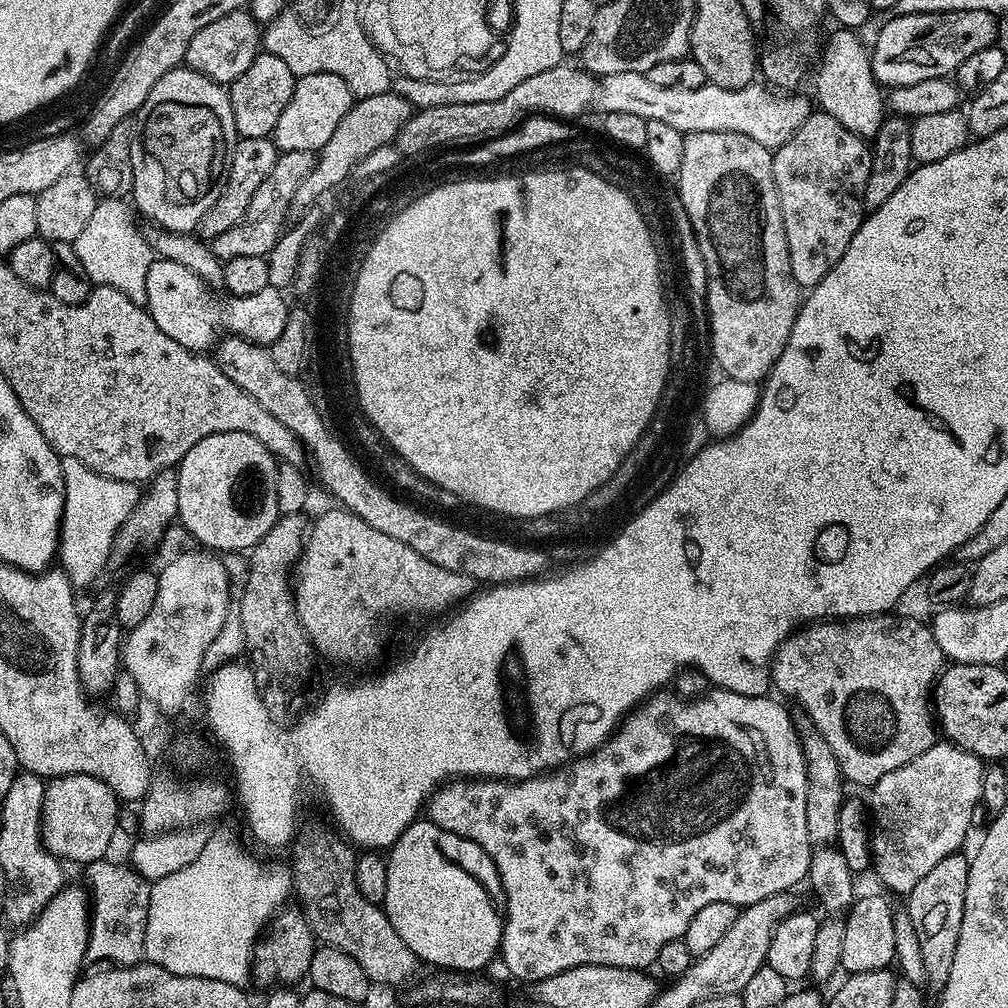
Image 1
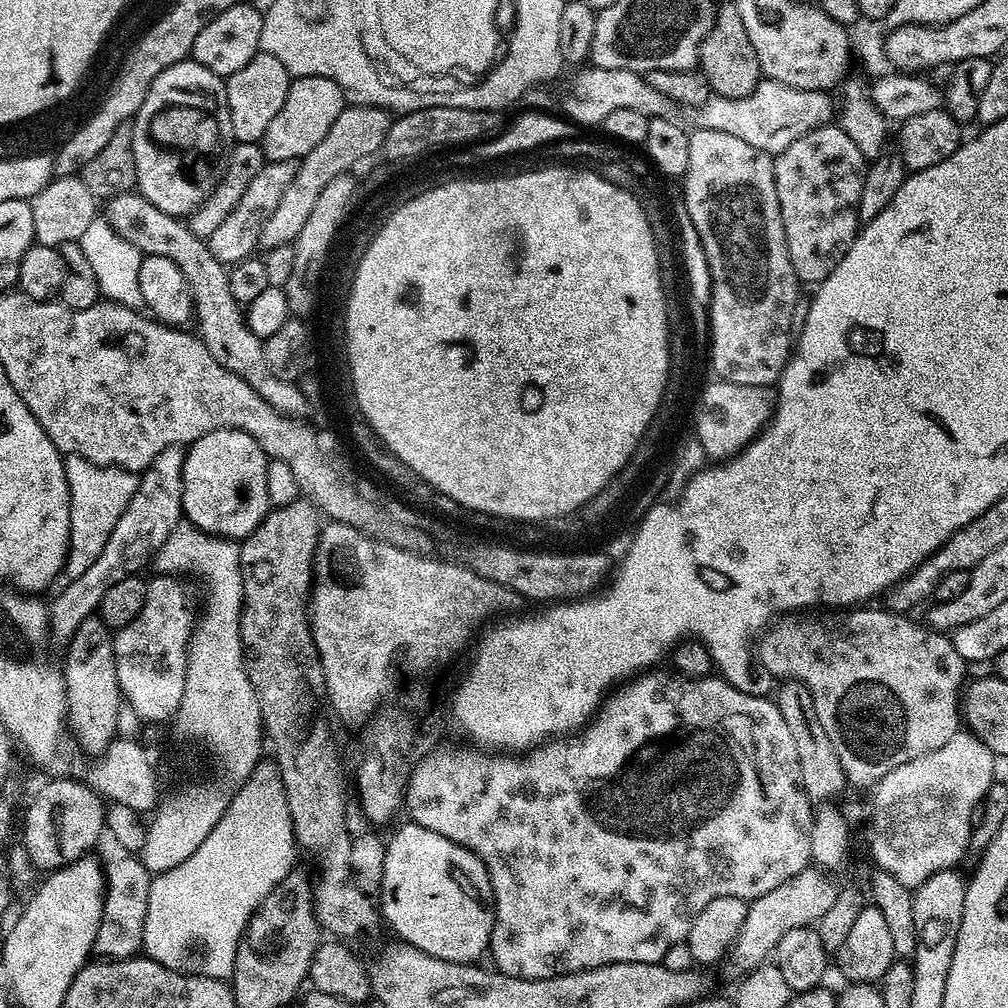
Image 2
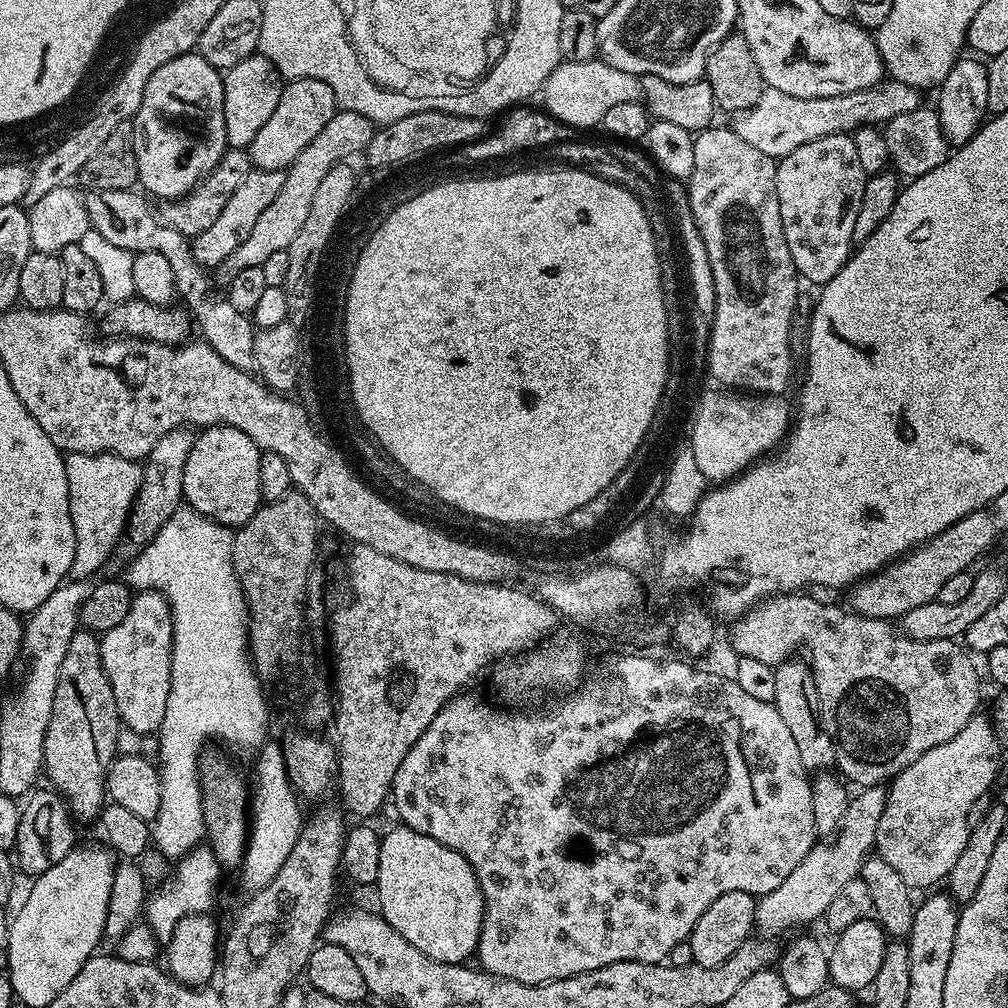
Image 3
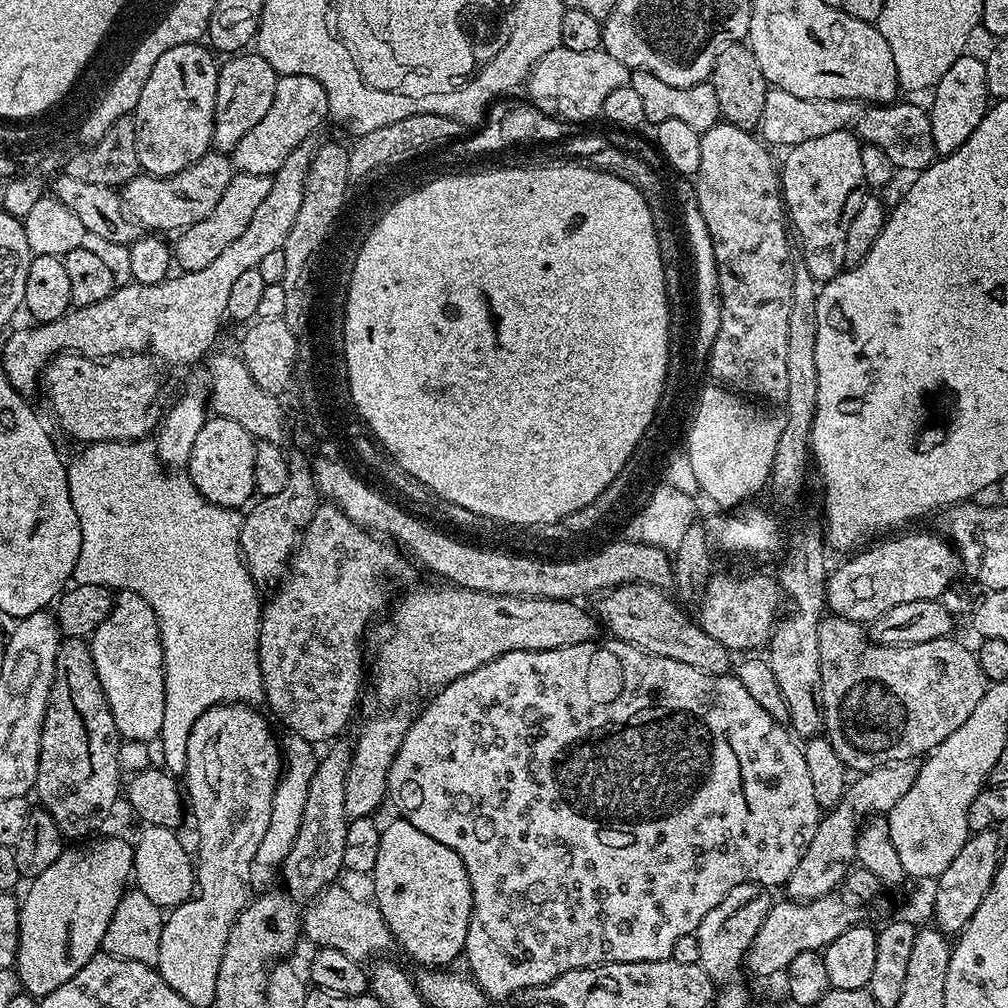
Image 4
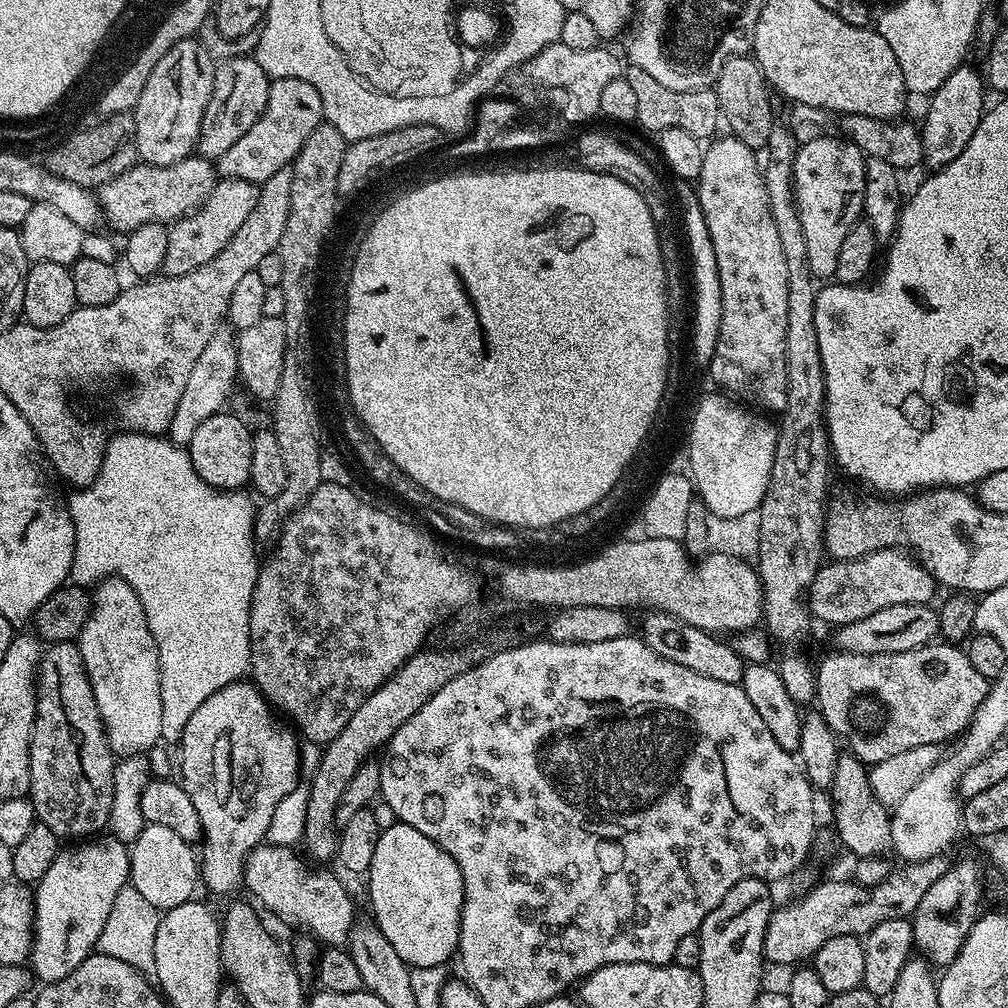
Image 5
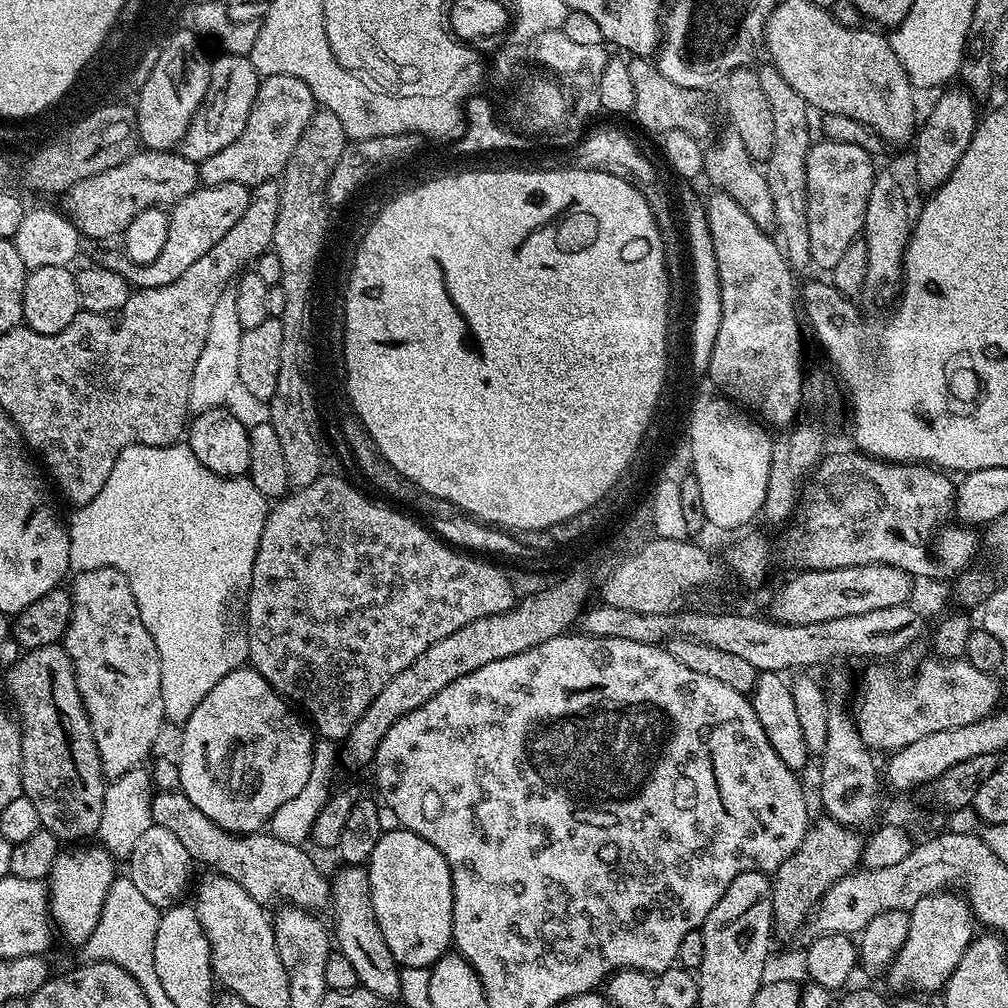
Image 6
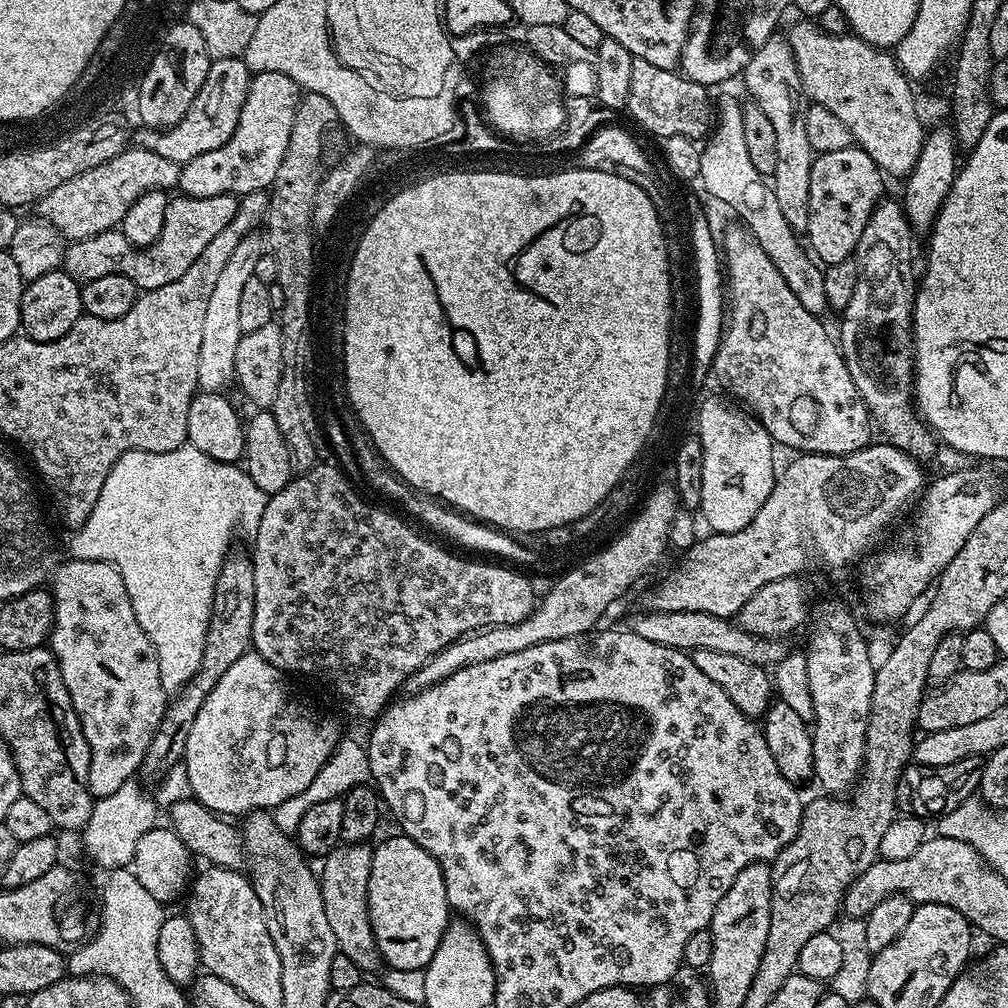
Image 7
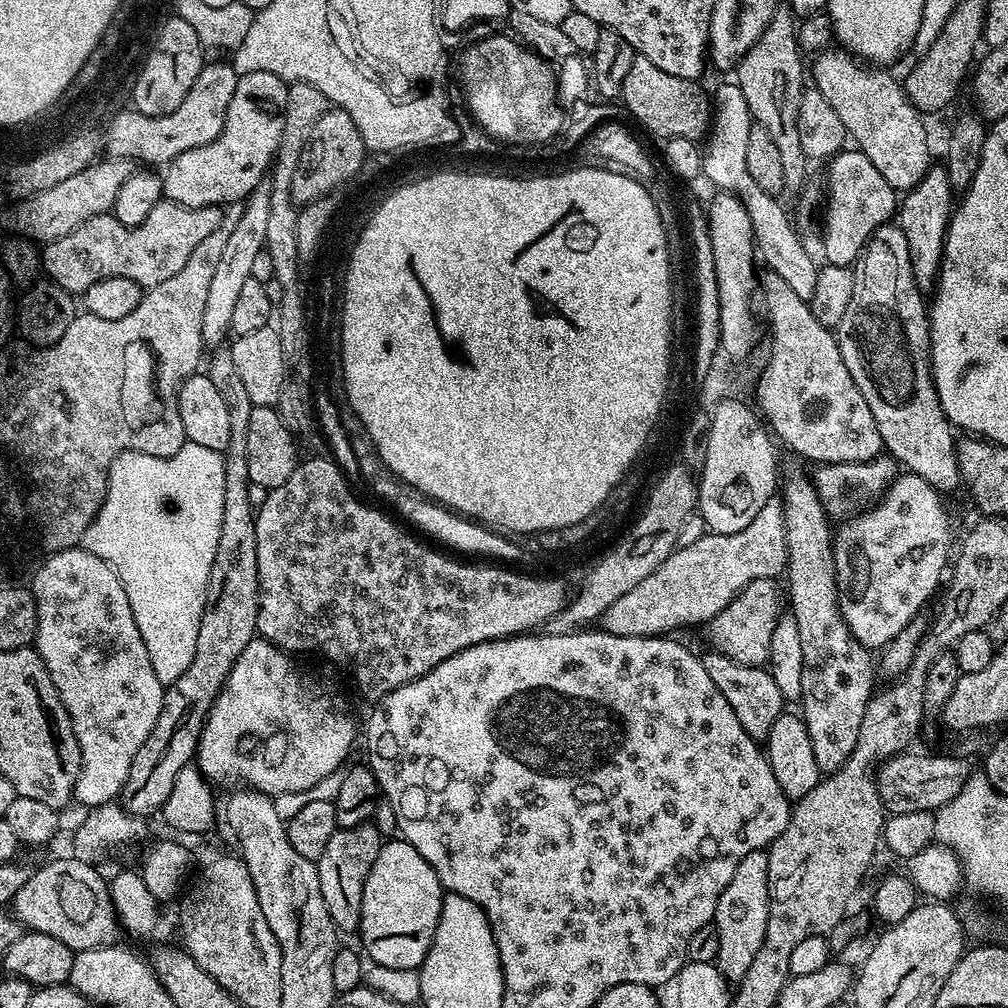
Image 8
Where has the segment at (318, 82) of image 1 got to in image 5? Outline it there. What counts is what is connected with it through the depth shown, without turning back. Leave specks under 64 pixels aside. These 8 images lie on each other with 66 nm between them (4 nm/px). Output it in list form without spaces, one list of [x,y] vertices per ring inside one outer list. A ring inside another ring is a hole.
[[[302,78],[273,79],[268,86],[266,110],[258,122],[254,122],[254,126],[220,156],[219,175],[229,180],[249,180],[257,186],[263,184],[278,174],[278,170],[293,163],[303,144],[323,120],[322,98],[318,98],[318,90],[314,90],[310,82],[302,82]]]

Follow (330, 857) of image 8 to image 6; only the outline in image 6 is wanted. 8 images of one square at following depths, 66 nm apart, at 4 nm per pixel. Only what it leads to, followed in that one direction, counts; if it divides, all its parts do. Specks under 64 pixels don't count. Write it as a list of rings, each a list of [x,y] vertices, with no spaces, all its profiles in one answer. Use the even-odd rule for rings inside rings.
[[[347,864],[331,877],[332,895],[330,897],[331,927],[334,929],[334,944],[339,952],[346,954],[346,959],[353,964],[360,979],[359,987],[370,990],[384,1000],[395,1001],[400,995],[399,978],[401,967],[397,964],[394,954],[390,954],[390,946],[386,946],[386,938],[382,938],[382,926],[378,926],[378,918],[374,914],[374,902],[370,894],[370,878],[364,864]]]

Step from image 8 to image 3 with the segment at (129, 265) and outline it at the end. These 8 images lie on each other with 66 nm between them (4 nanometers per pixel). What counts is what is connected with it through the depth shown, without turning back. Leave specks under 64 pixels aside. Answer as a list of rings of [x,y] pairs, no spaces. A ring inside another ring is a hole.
[[[253,168],[242,186],[238,186],[238,190],[230,194],[230,199],[226,201],[222,214],[218,214],[218,219],[207,230],[202,230],[202,234],[191,237],[192,253],[197,262],[209,270],[219,269],[224,260],[230,258],[230,254],[234,254],[234,250],[238,250],[242,242],[246,242],[250,230],[254,230],[254,222],[258,222],[262,210],[266,210],[266,206],[270,206],[270,202],[278,198],[278,190],[282,190],[283,185],[284,172]]]

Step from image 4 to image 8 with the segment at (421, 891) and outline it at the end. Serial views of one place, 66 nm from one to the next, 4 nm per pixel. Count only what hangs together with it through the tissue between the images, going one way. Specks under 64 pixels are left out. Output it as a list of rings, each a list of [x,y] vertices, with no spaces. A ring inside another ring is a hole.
[[[402,838],[395,839],[389,844],[388,841],[381,843],[378,858],[374,858],[374,866],[370,866],[370,874],[362,890],[362,918],[358,937],[364,943],[363,955],[373,965],[390,967],[393,970],[419,969],[430,950],[430,942],[438,926],[438,914],[442,910],[446,893],[430,862],[426,862],[426,858],[422,858],[422,854],[418,854],[418,850],[414,850],[414,846],[410,846]]]

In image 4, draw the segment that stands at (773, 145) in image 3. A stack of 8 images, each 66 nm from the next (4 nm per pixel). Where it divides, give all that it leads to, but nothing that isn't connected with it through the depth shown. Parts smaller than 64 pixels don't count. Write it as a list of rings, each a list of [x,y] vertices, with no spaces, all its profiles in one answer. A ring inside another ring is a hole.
[[[772,88],[766,98],[766,106],[762,110],[758,132],[765,145],[781,144],[781,149],[787,150],[798,142],[810,142],[810,138],[822,138],[822,134],[834,134],[834,130],[851,129],[861,111],[861,105],[854,100],[794,98],[794,94],[786,94],[786,90]]]

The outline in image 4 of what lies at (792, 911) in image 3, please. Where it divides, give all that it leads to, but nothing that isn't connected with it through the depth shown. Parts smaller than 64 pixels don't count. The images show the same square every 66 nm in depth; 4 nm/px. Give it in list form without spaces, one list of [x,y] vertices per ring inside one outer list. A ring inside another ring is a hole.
[[[916,760],[890,762],[886,766],[859,773],[855,777],[856,781],[853,779],[847,785],[836,807],[821,815],[818,830],[814,830],[814,838],[810,838],[810,846],[806,846],[806,854],[802,854],[798,866],[794,866],[794,874],[790,874],[786,891],[792,895],[789,897],[793,901],[803,902],[830,896],[843,885],[856,858],[856,833],[866,818],[887,814],[896,805],[898,798],[902,798],[902,794],[914,786],[919,769],[920,764]]]

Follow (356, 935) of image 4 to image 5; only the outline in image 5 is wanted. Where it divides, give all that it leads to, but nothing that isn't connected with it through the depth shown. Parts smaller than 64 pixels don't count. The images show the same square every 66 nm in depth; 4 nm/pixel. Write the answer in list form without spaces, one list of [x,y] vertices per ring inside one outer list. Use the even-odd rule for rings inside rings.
[[[261,842],[244,864],[244,888],[252,891],[251,899],[265,913],[273,912],[286,923],[305,928],[313,941],[324,946],[347,945],[348,935],[358,923],[356,904],[347,886],[334,873],[323,872],[323,867],[313,866],[303,855],[294,853],[292,848]]]

